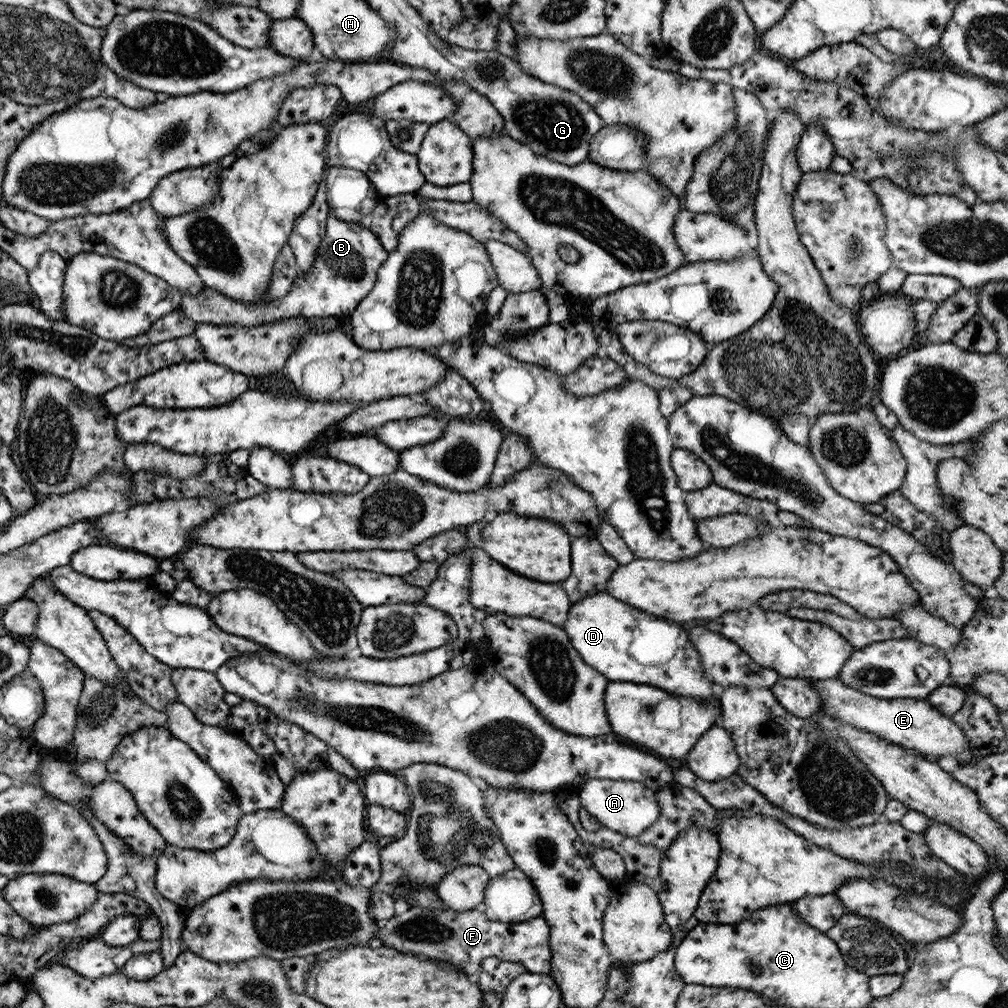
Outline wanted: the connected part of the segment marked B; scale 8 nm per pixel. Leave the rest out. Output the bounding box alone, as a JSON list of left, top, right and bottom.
[179,214,388,325]

